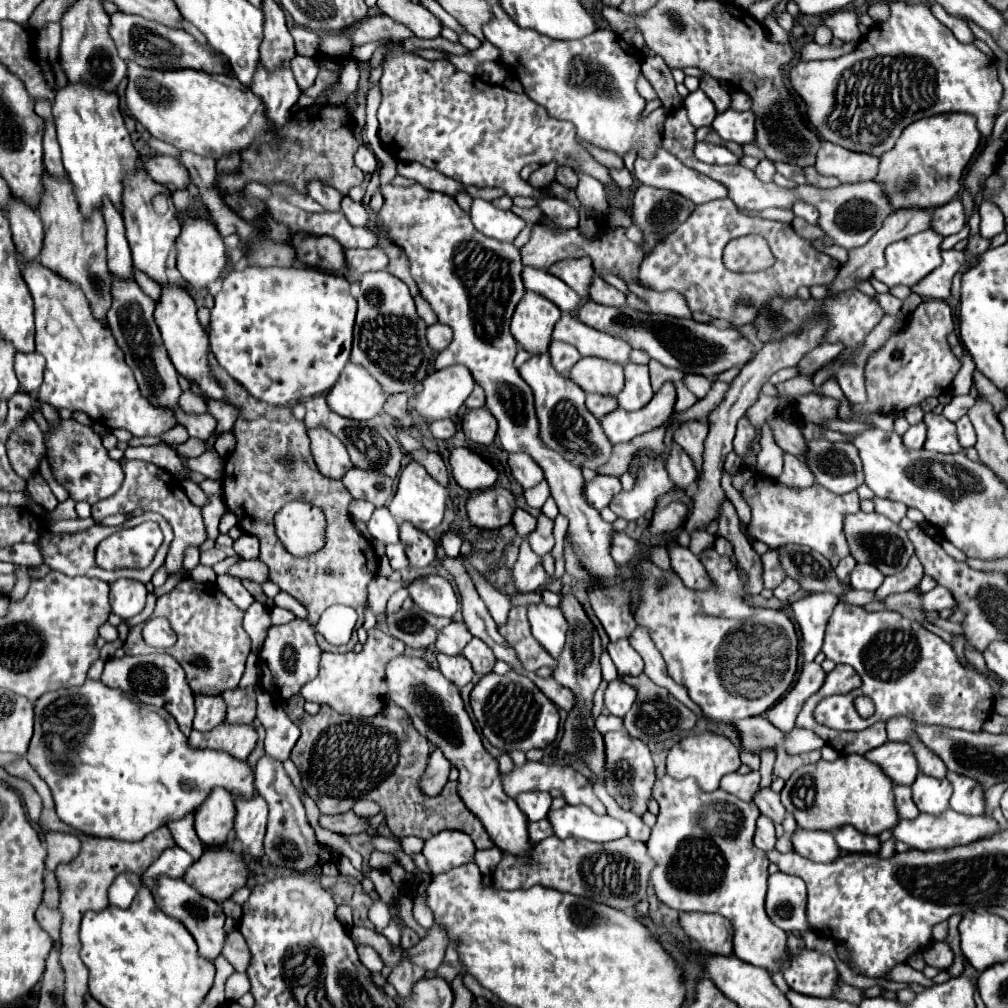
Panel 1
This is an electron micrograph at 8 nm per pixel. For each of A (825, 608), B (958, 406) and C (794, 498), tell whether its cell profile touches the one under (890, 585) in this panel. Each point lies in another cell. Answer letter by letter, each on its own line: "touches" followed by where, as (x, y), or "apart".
A: apart
B: apart
C: apart

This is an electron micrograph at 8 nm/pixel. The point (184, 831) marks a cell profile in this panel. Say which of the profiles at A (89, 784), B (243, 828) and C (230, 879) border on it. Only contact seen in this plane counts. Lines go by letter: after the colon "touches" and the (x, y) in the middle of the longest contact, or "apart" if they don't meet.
A: touches (179, 819)
B: apart
C: touches (201, 854)

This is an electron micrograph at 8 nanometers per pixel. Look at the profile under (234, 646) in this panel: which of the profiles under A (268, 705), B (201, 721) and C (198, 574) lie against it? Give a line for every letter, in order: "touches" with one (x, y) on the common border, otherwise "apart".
A: apart
B: touches (208, 694)
C: touches (199, 581)

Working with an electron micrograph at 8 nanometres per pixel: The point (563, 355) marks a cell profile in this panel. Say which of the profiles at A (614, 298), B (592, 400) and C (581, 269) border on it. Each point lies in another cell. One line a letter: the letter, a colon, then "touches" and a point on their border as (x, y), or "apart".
A: apart
B: apart
C: apart

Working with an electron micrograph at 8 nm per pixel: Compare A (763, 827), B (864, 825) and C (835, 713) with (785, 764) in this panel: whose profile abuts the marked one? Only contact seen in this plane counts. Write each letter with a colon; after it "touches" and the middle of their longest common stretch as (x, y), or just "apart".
A: apart
B: touches (801, 766)
C: apart

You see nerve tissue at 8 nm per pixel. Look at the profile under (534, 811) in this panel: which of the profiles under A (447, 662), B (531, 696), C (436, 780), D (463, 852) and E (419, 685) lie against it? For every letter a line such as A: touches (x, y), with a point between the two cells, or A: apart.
A: apart
B: apart
C: apart
D: apart
E: touches (521, 810)

